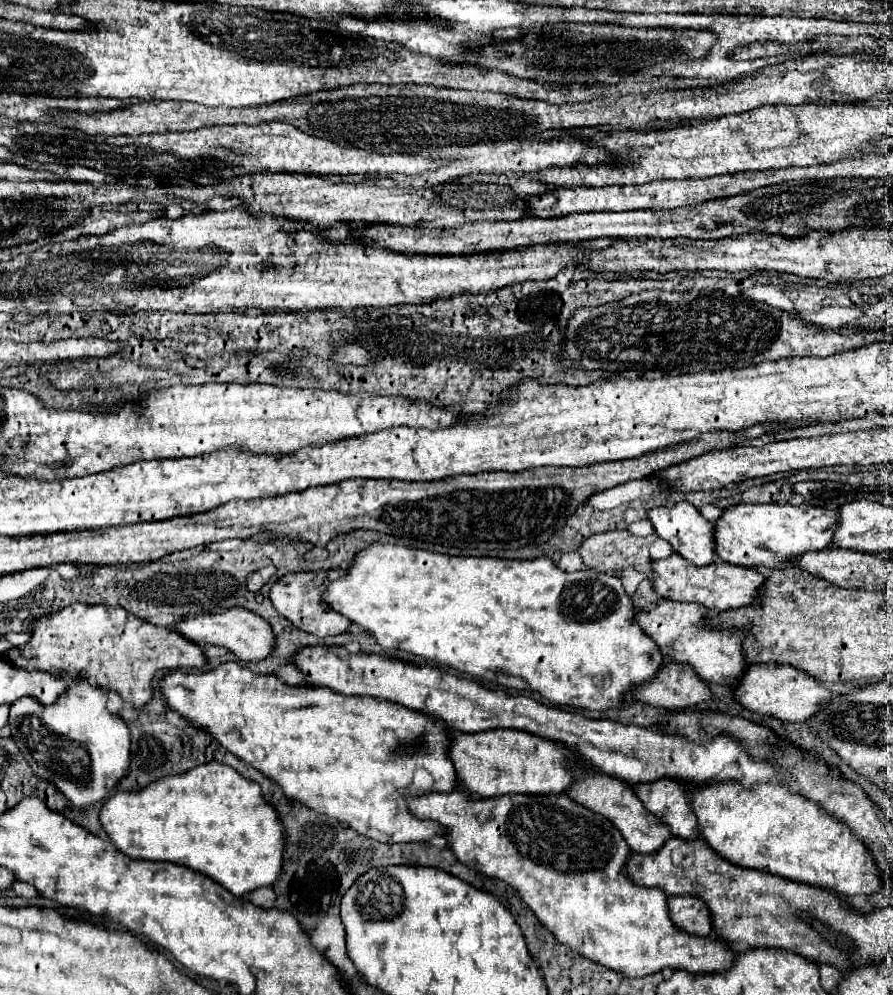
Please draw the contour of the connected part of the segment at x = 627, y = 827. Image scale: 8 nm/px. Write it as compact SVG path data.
M576 771L576 777L578 777L578 783L568 791L568 795L574 801L582 803L584 807L592 809L594 813L600 813L606 819L610 819L618 827L618 831L622 833L622 837L626 839L626 843L630 845L632 851L654 853L666 843L666 839L672 837L670 827L666 827L666 823L662 819L658 819L644 807L644 803L636 797L632 785L622 783L622 779L614 779L610 775L590 773L590 771L586 771L586 773Z

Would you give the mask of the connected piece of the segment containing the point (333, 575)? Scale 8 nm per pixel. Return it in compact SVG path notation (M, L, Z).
M332 569L326 573L324 579L306 579L306 573L300 573L300 575L284 575L280 577L280 581L276 581L270 589L270 599L272 599L272 605L276 607L276 611L286 617L288 621L292 621L298 629L306 631L306 633L312 633L316 635L318 639L324 639L324 637L332 637L332 635L340 635L340 633L346 633L350 629L350 619L346 619L342 613L334 611L324 599L324 591L328 589L328 585L334 581L334 579L340 579L342 575L346 575L346 569Z

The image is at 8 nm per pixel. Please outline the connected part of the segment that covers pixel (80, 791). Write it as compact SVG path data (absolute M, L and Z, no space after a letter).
M78 679L54 705L42 705L34 699L18 699L18 703L10 707L12 739L34 775L56 785L74 807L106 801L110 791L130 771L130 729L120 715L106 709L106 703L106 691L94 687L86 679Z

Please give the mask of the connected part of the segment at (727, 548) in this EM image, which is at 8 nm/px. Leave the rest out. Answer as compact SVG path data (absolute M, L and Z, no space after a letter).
M732 505L724 509L722 517L716 521L716 553L722 561L740 565L740 567L766 567L766 569L786 569L794 563L796 557L808 551L824 551L832 545L834 531L838 529L838 511L824 509L816 505Z

